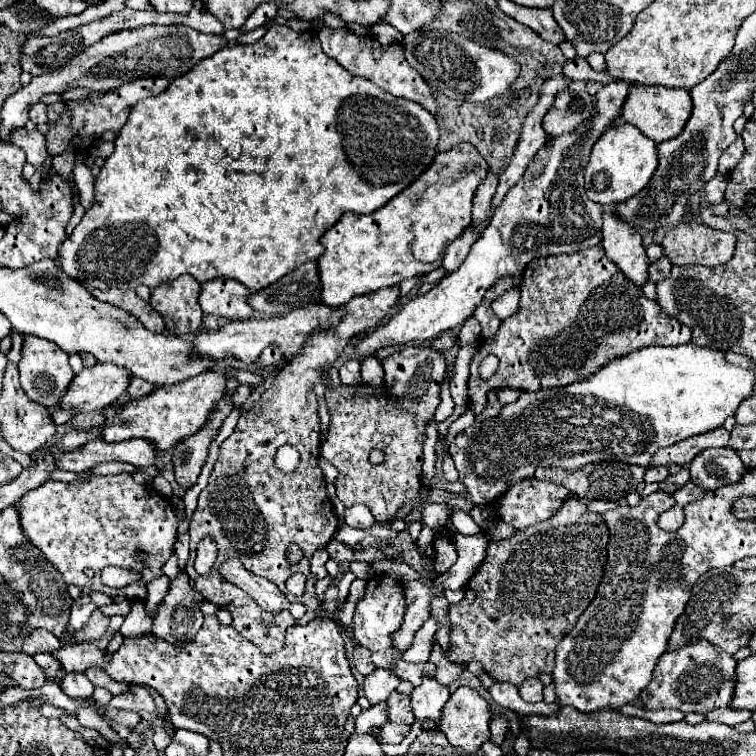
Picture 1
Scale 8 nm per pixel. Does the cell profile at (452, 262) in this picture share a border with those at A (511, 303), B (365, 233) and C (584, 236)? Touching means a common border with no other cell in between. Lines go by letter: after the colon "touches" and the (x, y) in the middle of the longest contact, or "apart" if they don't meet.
A: apart
B: touches (453, 241)
C: touches (464, 259)

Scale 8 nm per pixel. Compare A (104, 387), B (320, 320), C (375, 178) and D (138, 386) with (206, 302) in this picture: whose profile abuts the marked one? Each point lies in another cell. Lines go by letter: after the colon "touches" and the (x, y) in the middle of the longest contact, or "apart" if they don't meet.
A: apart
B: touches (241, 318)
C: touches (228, 277)
D: apart

